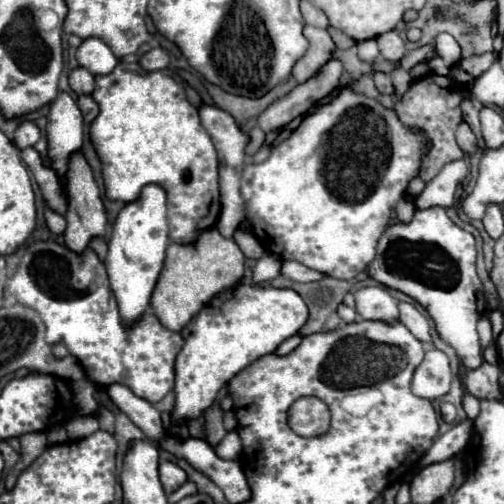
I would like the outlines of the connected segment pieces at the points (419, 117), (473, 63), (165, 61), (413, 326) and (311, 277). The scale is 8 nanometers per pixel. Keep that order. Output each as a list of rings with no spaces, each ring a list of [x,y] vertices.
[[[425,75],[423,79],[415,81],[407,89],[407,93],[403,97],[399,97],[397,103],[395,103],[395,111],[401,119],[401,123],[407,125],[407,127],[423,129],[429,135],[429,139],[433,141],[433,149],[423,157],[423,165],[421,165],[421,173],[419,173],[419,177],[425,183],[431,181],[441,171],[441,167],[447,165],[449,161],[465,157],[465,153],[455,143],[455,129],[463,121],[459,103],[461,103],[461,97],[465,95],[465,91],[463,89],[453,89],[453,87],[439,87],[439,81],[443,81],[441,85],[447,85],[445,83],[447,79],[443,79],[443,77]]]
[[[483,53],[483,55],[475,55],[471,59],[461,61],[461,65],[465,69],[477,69],[477,71],[487,71],[495,61],[495,53]]]
[[[157,47],[157,49],[151,49],[147,51],[141,59],[139,59],[139,65],[145,69],[145,71],[159,71],[159,69],[165,69],[169,65],[169,55]]]
[[[399,303],[399,321],[403,321],[403,325],[407,325],[407,329],[411,329],[419,341],[431,341],[429,319],[411,303]]]
[[[283,261],[281,267],[281,275],[289,277],[293,281],[301,281],[301,283],[309,283],[309,281],[319,281],[325,277],[325,273],[319,273],[315,269],[309,269],[297,261]]]

